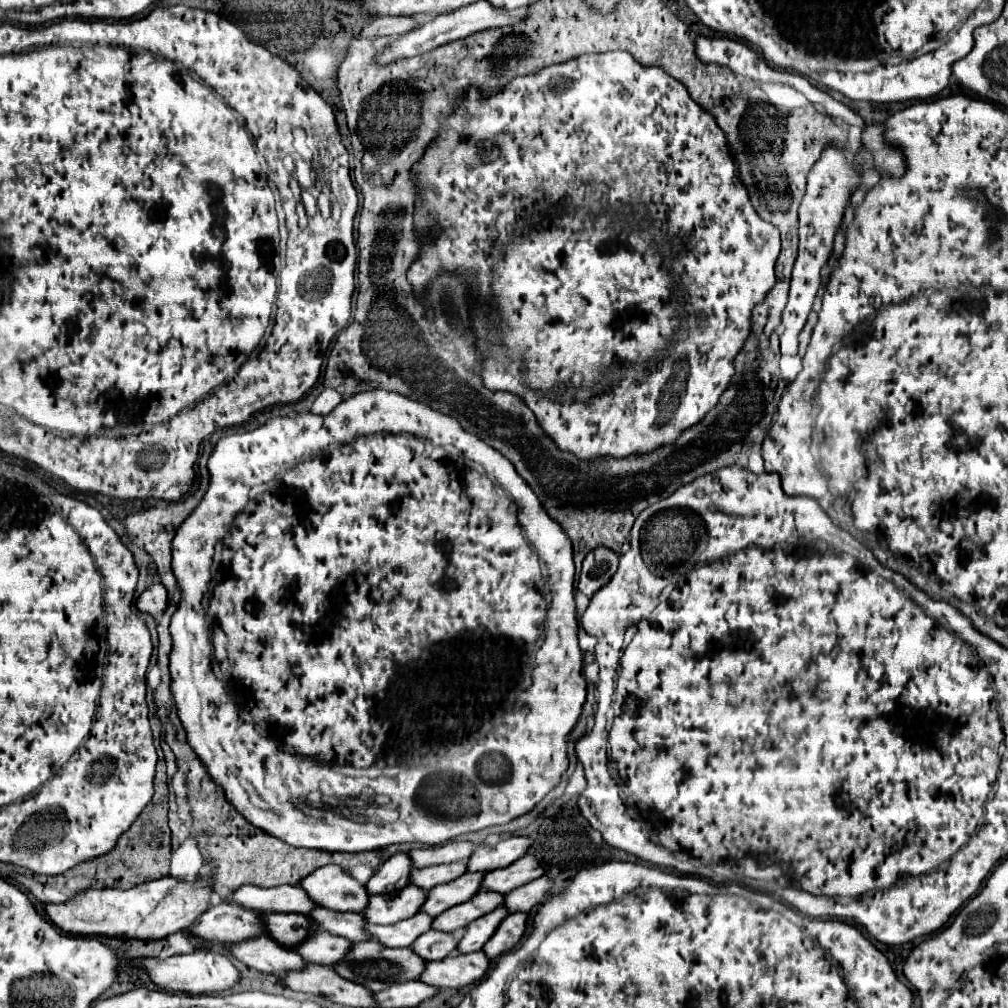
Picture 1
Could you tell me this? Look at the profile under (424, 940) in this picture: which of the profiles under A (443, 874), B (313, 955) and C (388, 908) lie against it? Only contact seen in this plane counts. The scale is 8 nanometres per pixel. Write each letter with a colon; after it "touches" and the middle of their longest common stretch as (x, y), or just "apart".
A: apart
B: apart
C: apart

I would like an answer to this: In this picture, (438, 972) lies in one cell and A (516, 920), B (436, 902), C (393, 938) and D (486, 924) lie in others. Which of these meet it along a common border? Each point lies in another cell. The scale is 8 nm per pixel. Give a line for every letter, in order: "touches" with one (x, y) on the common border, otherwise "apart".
A: touches (485, 954)
B: apart
C: apart
D: touches (470, 952)

